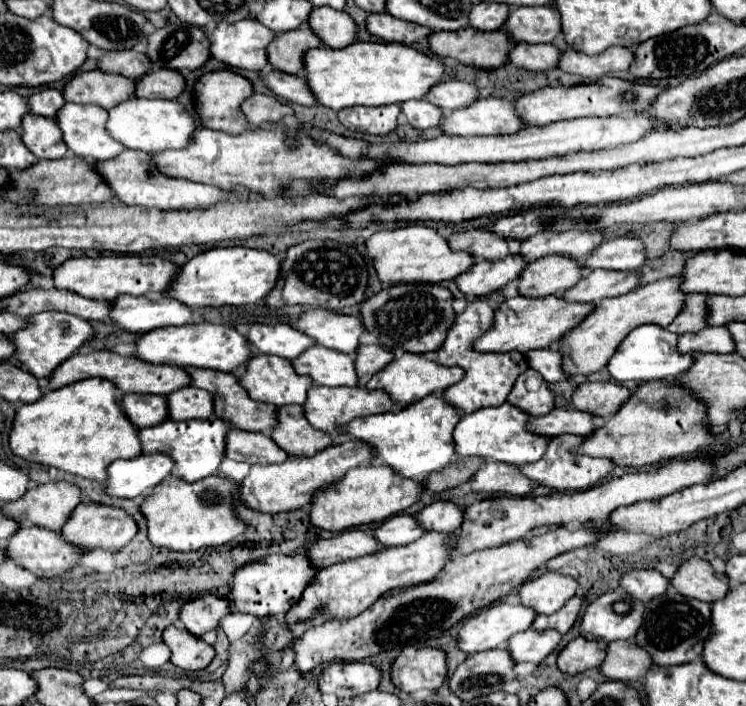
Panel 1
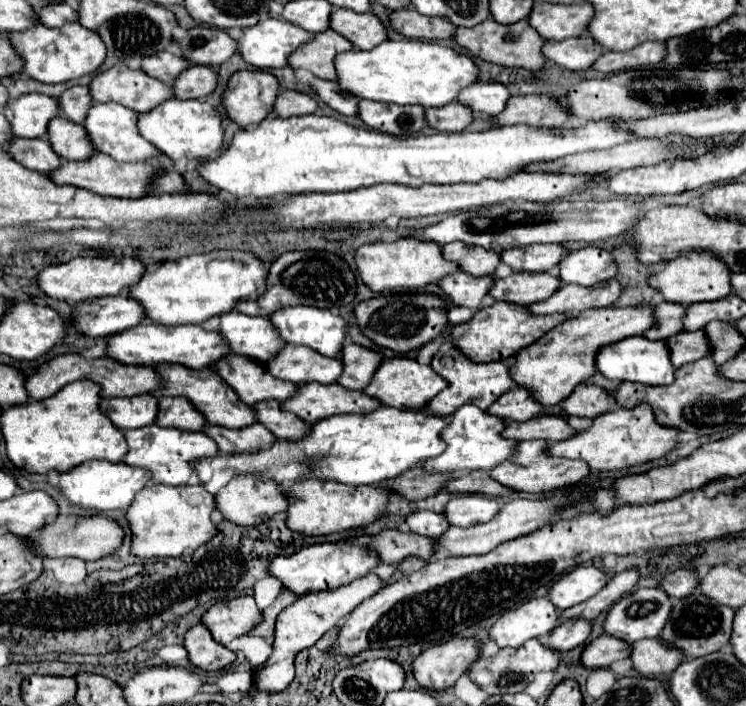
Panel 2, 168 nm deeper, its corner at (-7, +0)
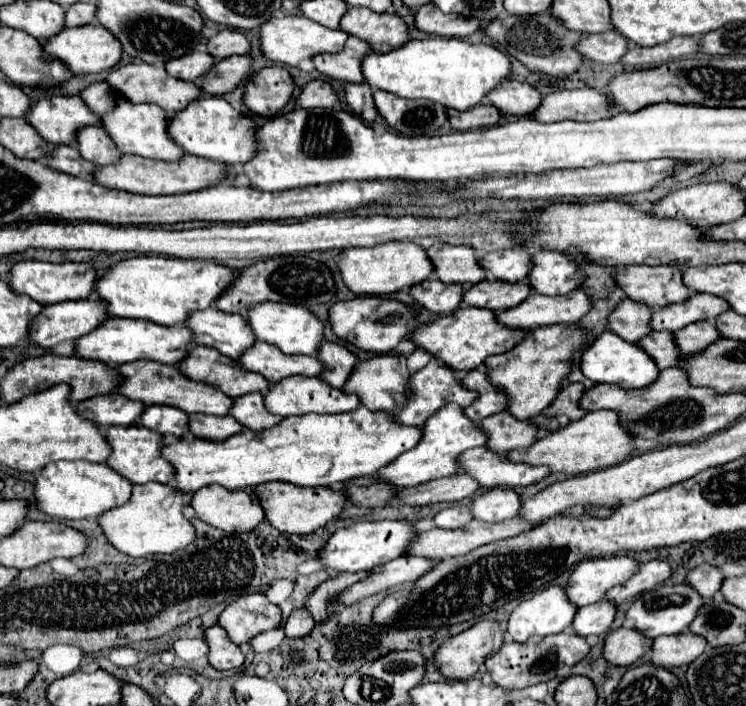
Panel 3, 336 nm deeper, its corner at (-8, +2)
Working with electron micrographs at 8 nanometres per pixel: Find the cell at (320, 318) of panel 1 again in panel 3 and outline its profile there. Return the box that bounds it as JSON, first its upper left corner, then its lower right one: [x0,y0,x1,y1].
[246,303,324,355]

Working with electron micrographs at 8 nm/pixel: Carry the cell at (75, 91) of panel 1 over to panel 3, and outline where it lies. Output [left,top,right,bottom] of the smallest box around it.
[106,61,200,113]

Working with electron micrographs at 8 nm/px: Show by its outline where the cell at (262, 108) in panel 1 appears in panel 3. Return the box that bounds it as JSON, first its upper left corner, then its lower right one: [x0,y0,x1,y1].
[294,81,336,109]

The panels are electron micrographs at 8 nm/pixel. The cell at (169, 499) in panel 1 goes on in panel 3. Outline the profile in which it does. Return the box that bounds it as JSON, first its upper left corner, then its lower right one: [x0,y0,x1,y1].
[98,483,196,557]

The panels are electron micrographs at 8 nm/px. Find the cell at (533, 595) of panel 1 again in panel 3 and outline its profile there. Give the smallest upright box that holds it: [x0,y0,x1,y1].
[566,557,638,607]

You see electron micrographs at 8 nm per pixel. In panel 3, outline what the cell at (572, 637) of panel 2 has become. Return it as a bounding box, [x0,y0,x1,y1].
[572,601,616,637]

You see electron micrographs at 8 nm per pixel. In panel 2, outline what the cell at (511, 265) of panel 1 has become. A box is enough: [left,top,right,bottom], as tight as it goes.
[439,271,493,309]

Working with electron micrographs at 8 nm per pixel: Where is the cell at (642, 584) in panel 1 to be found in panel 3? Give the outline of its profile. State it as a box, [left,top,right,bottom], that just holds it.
[686,565,722,597]

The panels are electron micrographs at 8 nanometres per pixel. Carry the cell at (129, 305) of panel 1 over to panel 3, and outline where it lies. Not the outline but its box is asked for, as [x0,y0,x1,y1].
[30,299,108,347]

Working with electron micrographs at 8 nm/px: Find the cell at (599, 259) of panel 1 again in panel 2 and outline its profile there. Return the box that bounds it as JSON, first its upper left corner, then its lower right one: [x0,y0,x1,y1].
[559,245,615,287]

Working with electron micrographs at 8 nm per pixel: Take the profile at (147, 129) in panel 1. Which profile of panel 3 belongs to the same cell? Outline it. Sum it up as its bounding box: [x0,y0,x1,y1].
[168,95,256,165]

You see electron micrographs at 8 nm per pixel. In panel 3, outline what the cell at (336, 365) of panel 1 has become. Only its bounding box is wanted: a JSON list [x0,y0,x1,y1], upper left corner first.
[240,341,324,383]

